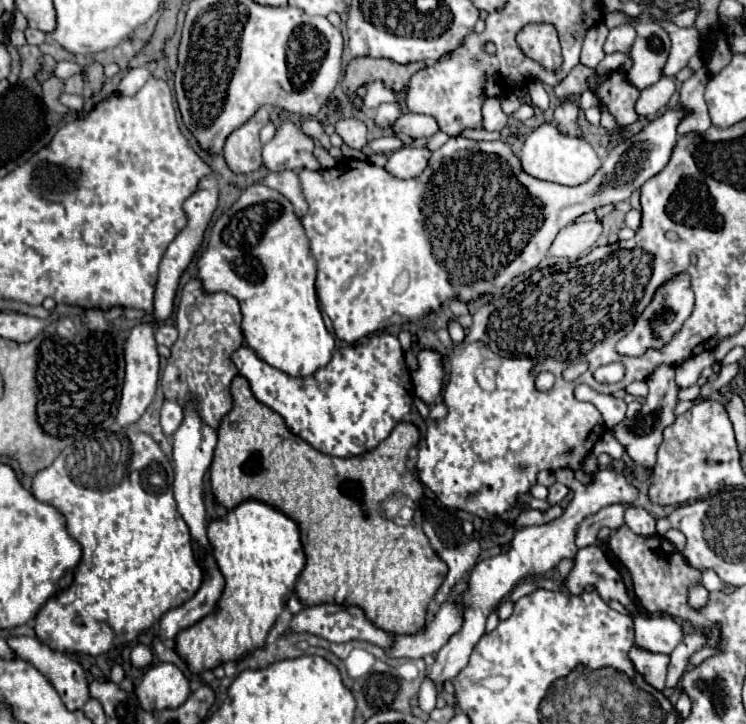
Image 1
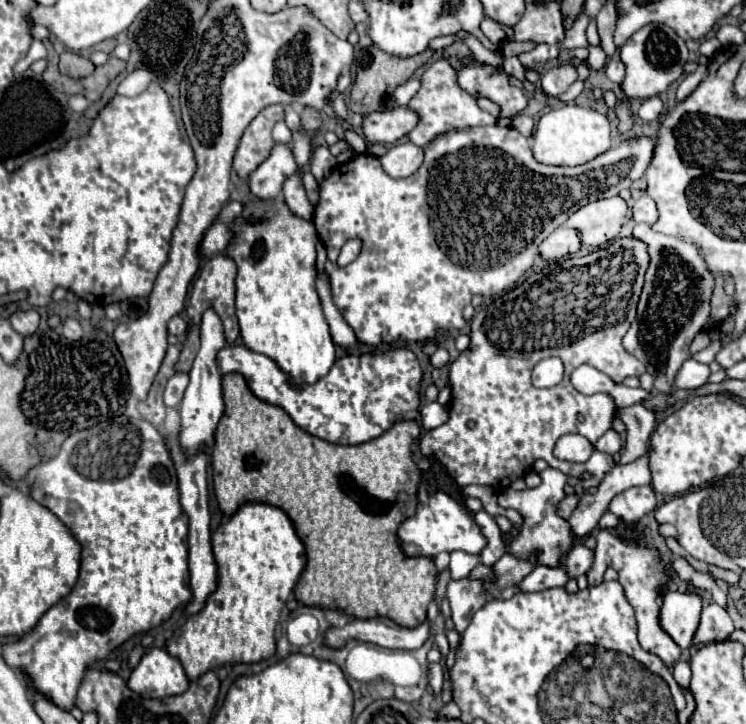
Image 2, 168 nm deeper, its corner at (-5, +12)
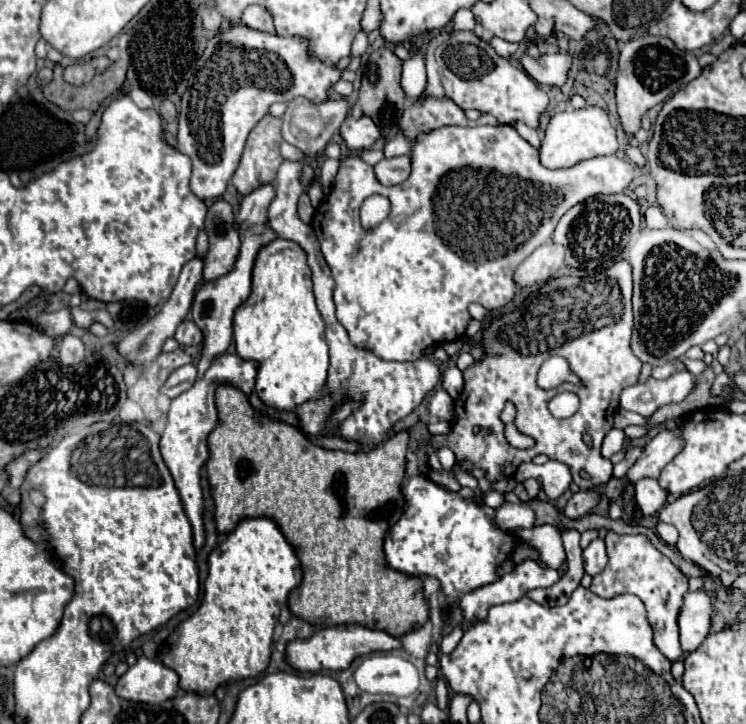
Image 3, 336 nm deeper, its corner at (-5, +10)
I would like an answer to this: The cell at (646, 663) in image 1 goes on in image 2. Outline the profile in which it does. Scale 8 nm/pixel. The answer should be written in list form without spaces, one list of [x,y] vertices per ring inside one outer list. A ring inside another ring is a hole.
[[[599,530],[595,534],[597,538],[597,548],[595,548],[595,562],[593,568],[587,572],[587,580],[591,586],[597,586],[603,582],[603,574],[607,568],[617,570],[619,582],[625,588],[625,596],[629,604],[635,608],[637,624],[639,624],[639,644],[643,650],[657,654],[669,668],[679,660],[681,648],[673,642],[673,638],[661,628],[661,622],[657,620],[659,610],[661,610],[661,600],[663,600],[663,590],[665,586],[671,584],[671,572],[667,564],[661,558],[661,552],[653,546],[631,546],[617,536],[613,536],[609,530]]]

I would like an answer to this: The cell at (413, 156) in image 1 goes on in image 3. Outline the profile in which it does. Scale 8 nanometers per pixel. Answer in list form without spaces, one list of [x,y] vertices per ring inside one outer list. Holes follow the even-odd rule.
[[[409,156],[383,158],[379,164],[375,164],[375,176],[385,186],[401,184],[409,178],[409,174],[411,174],[411,158]]]

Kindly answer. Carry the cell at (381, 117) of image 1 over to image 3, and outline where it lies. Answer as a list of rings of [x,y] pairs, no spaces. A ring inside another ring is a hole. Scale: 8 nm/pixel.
[[[413,52],[411,60],[403,62],[403,76],[401,76],[401,88],[407,98],[417,100],[425,92],[427,86],[427,72],[425,72],[425,60],[421,52]]]

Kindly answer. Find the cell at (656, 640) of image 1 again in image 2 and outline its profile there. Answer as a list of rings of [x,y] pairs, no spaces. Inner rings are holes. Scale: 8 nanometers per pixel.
[[[667,592],[661,606],[661,626],[679,644],[682,652],[688,652],[697,624],[701,620],[703,596],[699,592]]]

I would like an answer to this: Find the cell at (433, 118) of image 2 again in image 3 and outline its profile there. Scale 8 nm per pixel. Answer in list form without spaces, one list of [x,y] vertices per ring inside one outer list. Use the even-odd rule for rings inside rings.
[[[423,96],[405,108],[399,128],[407,140],[415,142],[415,138],[419,134],[427,134],[427,132],[431,132],[435,128],[443,128],[447,124],[479,126],[479,124],[497,124],[497,120],[493,116],[481,116],[477,122],[473,122],[465,116],[465,112],[455,102],[445,100],[445,98]]]

